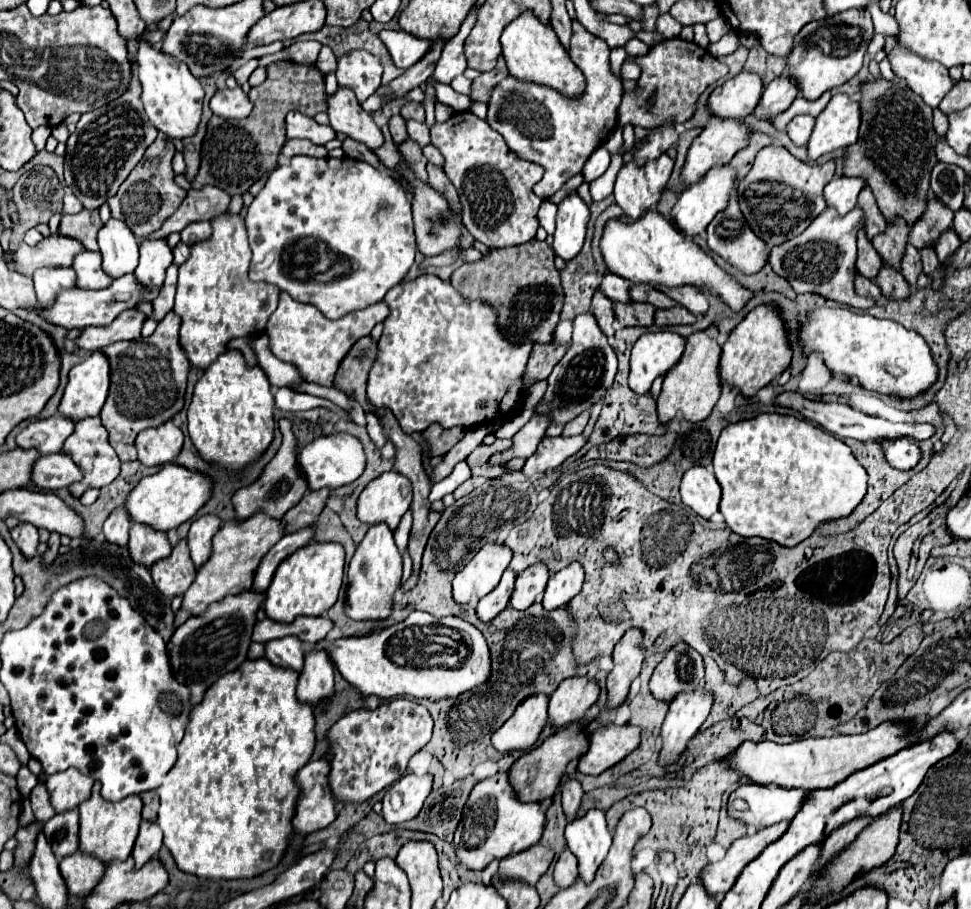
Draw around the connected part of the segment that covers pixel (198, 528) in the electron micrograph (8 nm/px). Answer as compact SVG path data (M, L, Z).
M200 516L192 522L188 532L188 546L196 568L210 558L212 536L220 530L220 526L222 526L222 520L216 520L216 516Z

